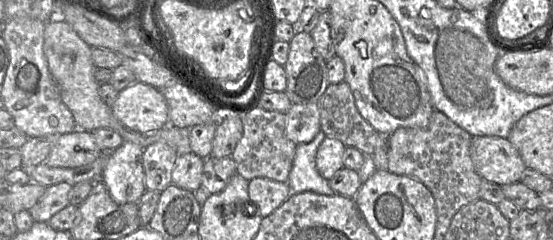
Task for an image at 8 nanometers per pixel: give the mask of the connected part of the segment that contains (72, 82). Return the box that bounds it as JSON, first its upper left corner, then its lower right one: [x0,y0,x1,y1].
[43,19,192,155]

